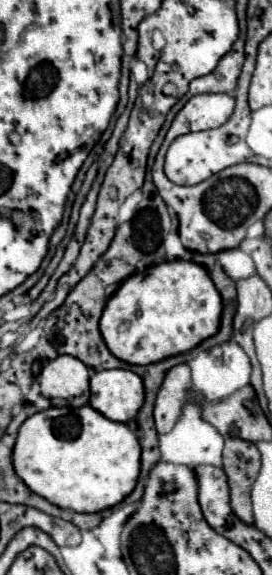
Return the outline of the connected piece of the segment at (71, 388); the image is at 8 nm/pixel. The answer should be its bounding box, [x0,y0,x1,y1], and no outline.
[37,355,89,407]

